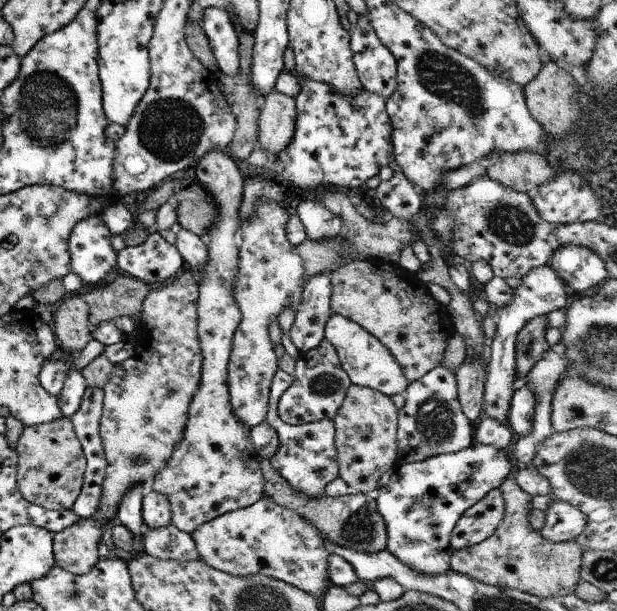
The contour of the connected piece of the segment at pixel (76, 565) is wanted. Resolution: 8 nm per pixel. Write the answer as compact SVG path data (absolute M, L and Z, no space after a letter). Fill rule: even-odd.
M189 269L178 274L173 280L158 285L144 298L138 319L137 337L133 340L133 354L114 364L114 372L102 387L102 410L99 416L99 431L106 466L103 474L102 490L95 515L77 518L77 523L51 535L53 561L56 567L75 575L89 573L100 559L98 544L102 527L115 516L117 506L124 493L134 485L148 487L155 474L161 471L182 438L187 419L190 399L198 390L201 375L201 350L197 337L197 275Z

